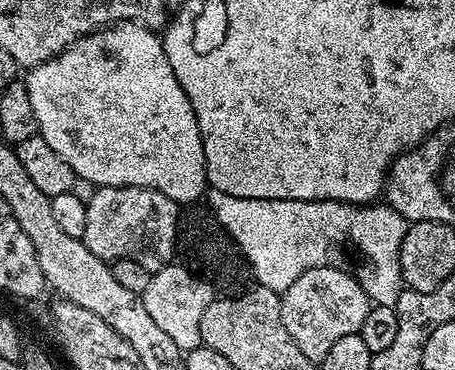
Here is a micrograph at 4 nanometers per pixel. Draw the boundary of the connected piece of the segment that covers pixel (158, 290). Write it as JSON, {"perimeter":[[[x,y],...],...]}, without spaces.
{"perimeter":[[[169,265],[155,272],[150,285],[146,285],[142,298],[146,313],[150,313],[152,320],[173,339],[180,351],[187,353],[201,346],[202,313],[206,313],[206,305],[212,303],[214,288],[207,278],[193,273],[187,266],[176,266]]]}

